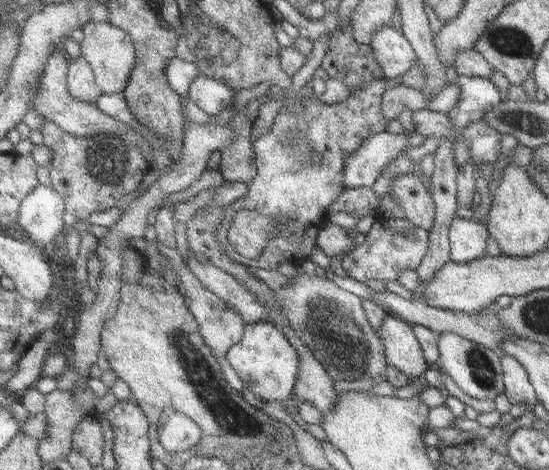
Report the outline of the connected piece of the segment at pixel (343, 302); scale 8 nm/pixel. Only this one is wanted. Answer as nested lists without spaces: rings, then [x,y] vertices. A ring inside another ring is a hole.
[[[306,275],[293,277],[292,284],[281,286],[281,289],[274,291],[284,305],[284,314],[290,319],[290,324],[295,331],[304,339],[304,342],[311,348],[311,351],[323,363],[327,363],[327,373],[336,383],[339,381],[357,382],[363,377],[373,379],[373,384],[389,381],[388,363],[386,360],[385,346],[382,336],[368,322],[365,307],[363,307],[363,298],[354,295],[345,289],[341,289],[329,281],[327,278],[314,275],[312,278]]]

